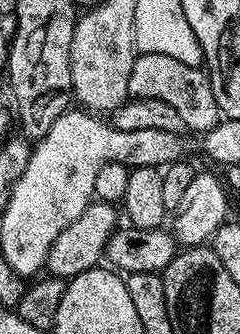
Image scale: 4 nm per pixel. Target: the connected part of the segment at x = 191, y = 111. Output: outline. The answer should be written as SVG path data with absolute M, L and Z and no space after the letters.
M162 53L137 54L134 69L130 69L128 94L134 99L157 99L174 105L174 109L182 113L185 128L192 130L193 127L197 133L210 130L222 118L209 76L200 67L182 65L182 61L162 57Z

